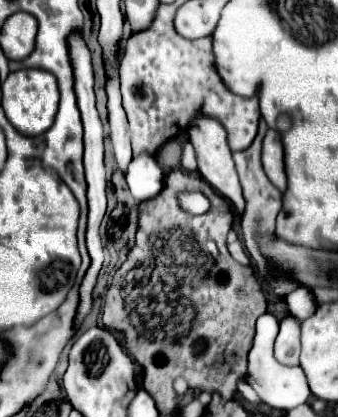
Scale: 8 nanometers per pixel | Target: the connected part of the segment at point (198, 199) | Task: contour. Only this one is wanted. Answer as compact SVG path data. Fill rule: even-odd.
M185 193L181 197L181 205L189 211L189 213L205 213L209 209L209 201L207 197L203 197L201 193Z

